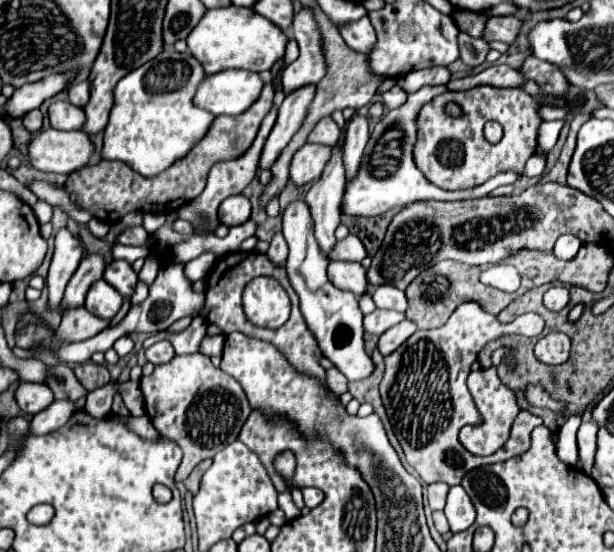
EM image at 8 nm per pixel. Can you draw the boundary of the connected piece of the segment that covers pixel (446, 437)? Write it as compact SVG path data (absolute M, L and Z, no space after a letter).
M477 303L459 305L449 321L437 329L413 333L399 349L385 357L385 375L381 381L381 399L387 409L393 431L403 447L407 463L419 473L425 483L443 481L447 485L459 485L463 475L479 465L499 463L513 459L529 449L531 431L543 421L529 411L521 411L511 427L511 435L501 451L489 457L475 457L459 443L461 427L475 423L477 409L471 393L465 385L465 373L477 359L479 351L491 339L499 339L507 333L537 337L543 331L543 319L537 313L526 313L513 323L503 325L497 317L485 313Z

